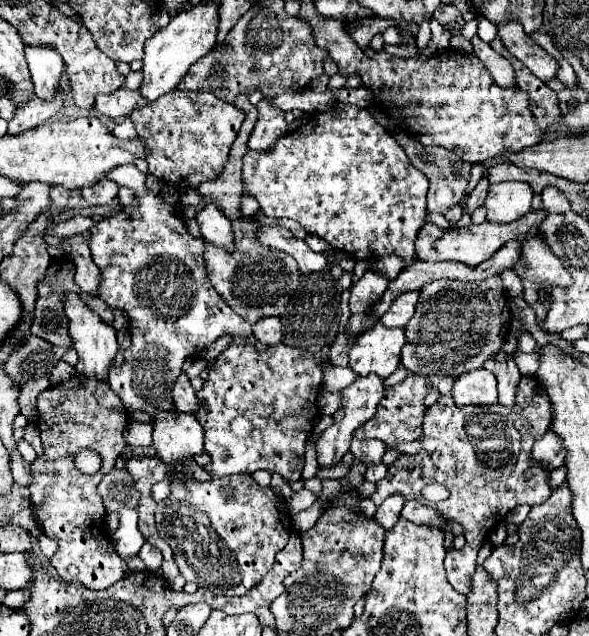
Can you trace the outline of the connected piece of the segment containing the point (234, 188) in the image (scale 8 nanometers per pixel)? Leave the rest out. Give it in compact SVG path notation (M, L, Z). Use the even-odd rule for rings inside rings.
M241 93L235 99L235 105L245 111L245 121L239 129L237 139L231 145L229 159L217 179L203 181L199 185L199 193L205 197L205 203L209 203L209 201L215 203L231 221L241 217L239 215L239 203L241 203L241 191L243 191L243 187L241 187L241 157L247 151L249 135L251 135L255 121L259 117L257 107L249 101L249 95Z

